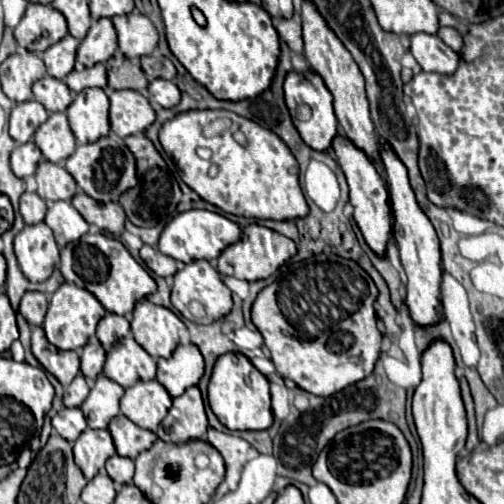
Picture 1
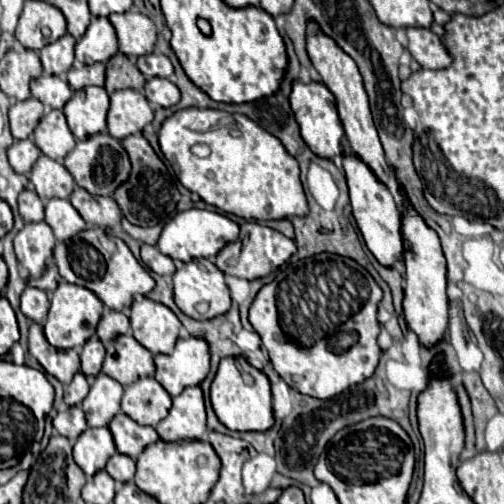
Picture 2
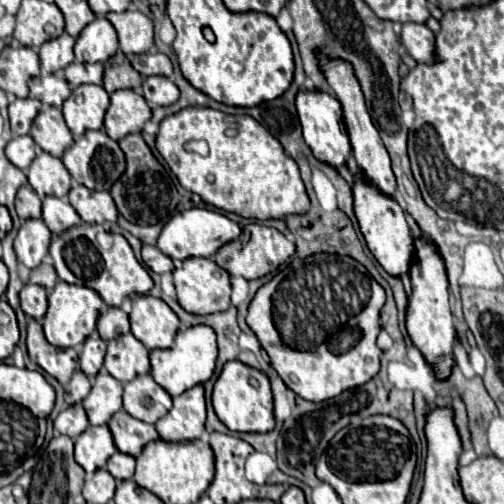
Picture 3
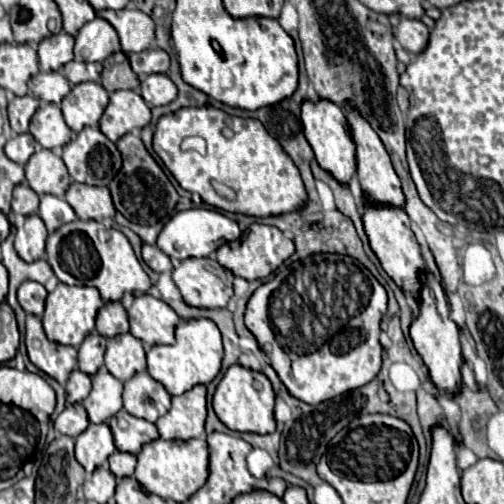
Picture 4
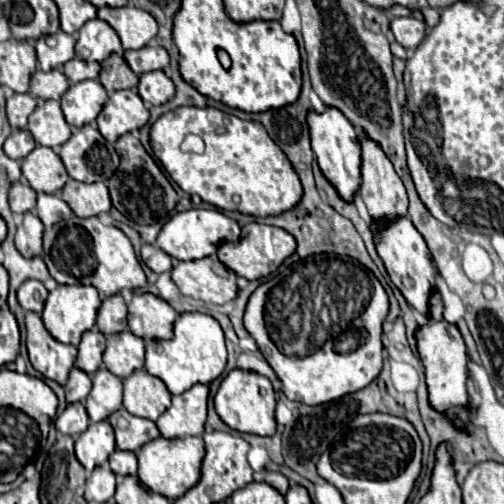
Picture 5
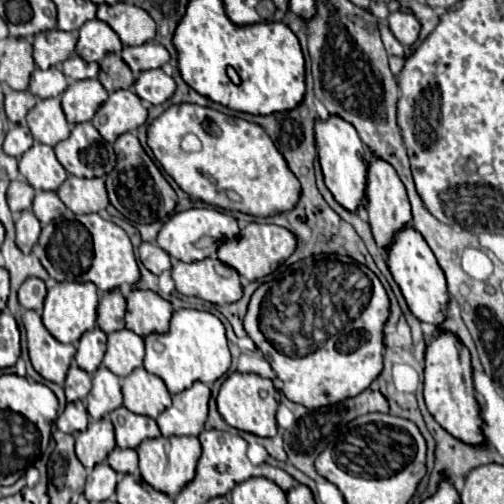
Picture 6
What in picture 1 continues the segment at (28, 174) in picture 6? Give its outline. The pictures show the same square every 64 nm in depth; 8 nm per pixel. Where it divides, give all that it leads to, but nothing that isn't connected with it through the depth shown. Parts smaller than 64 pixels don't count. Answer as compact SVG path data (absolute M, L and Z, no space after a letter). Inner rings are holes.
M40 160L36 168L38 196L42 200L70 200L76 194L76 182L68 176L68 170L60 164L52 164L48 160Z

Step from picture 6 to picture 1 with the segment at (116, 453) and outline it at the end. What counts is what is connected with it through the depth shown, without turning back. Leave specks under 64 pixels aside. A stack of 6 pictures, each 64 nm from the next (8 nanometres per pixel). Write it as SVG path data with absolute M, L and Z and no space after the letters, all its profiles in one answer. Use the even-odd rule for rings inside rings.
M114 454L108 464L106 464L106 472L108 476L114 480L114 482L120 482L120 484L130 484L132 482L132 476L134 476L134 462L130 458L124 458L124 456L118 456Z

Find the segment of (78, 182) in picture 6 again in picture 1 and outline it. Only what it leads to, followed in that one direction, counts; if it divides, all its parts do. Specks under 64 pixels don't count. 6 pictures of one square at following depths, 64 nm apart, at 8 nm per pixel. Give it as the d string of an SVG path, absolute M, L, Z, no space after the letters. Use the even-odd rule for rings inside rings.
M78 192L72 198L72 204L84 216L84 220L88 220L88 224L96 224L100 230L112 232L116 236L124 230L126 216L124 216L124 210L120 208L120 204L116 204L116 202L100 204L98 200L84 196L84 192Z

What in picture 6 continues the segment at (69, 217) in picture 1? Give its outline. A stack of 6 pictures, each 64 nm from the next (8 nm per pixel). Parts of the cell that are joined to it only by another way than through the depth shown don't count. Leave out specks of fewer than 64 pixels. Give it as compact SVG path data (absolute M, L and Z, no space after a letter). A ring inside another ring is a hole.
M38 190L34 196L34 204L32 204L32 212L36 214L36 218L42 224L48 224L48 220L54 220L56 216L60 216L60 212L66 206L62 204L62 200L58 198L56 192L46 192L46 190Z

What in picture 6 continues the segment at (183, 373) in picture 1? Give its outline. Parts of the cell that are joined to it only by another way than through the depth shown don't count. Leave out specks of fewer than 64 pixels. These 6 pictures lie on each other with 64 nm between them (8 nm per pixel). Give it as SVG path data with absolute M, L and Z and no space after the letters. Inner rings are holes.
M176 310L170 320L170 330L166 334L148 334L144 342L144 368L148 368L148 372L156 372L172 394L190 388L196 380L212 384L222 378L232 364L224 324L214 314L204 310Z

